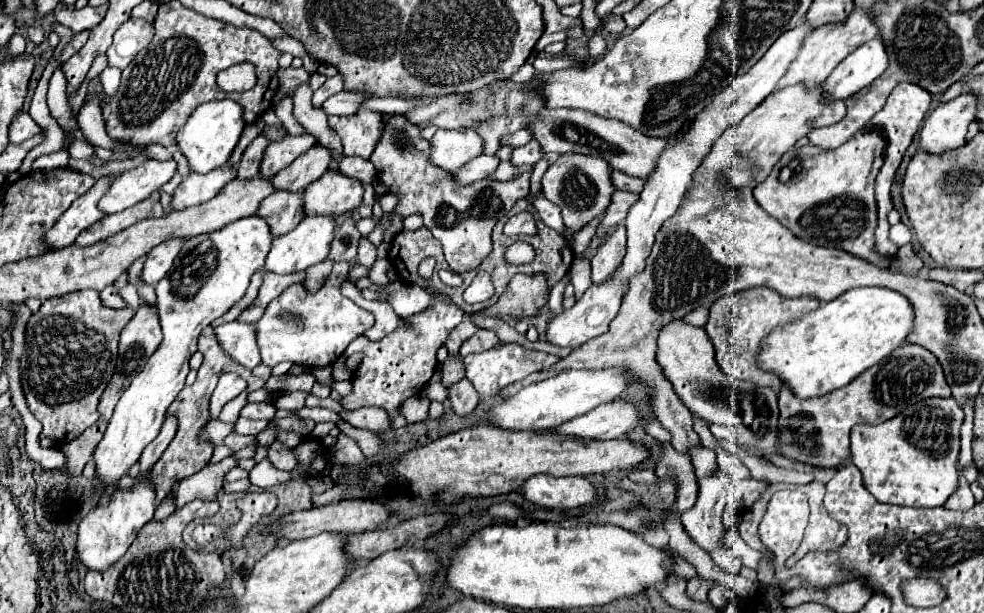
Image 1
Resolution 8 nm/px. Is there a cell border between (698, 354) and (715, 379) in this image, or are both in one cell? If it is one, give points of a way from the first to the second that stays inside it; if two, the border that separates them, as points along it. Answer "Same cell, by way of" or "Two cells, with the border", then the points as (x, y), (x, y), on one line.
Same cell, by way of (702, 370)

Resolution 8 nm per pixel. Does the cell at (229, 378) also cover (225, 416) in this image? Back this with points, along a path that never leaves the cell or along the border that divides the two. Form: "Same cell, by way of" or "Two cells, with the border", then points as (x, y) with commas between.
Two cells, with the border (218, 419), (219, 414), (223, 409), (223, 406), (227, 402), (234, 400), (237, 396), (239, 396), (239, 394), (242, 394), (243, 390), (249, 388)

